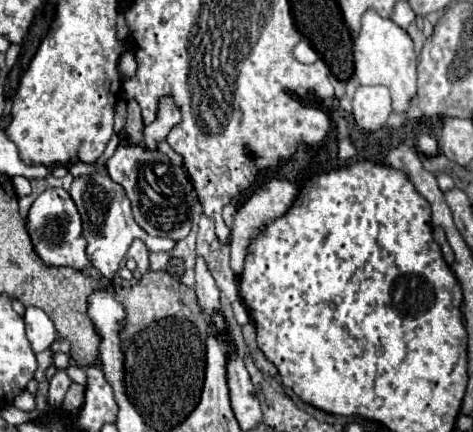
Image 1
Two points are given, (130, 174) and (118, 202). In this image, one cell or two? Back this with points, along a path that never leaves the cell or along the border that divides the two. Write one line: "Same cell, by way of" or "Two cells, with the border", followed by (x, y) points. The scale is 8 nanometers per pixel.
Two cells, with the border (103, 169), (108, 172), (108, 175), (114, 181), (124, 186), (126, 195), (131, 201), (133, 216), (137, 223)

